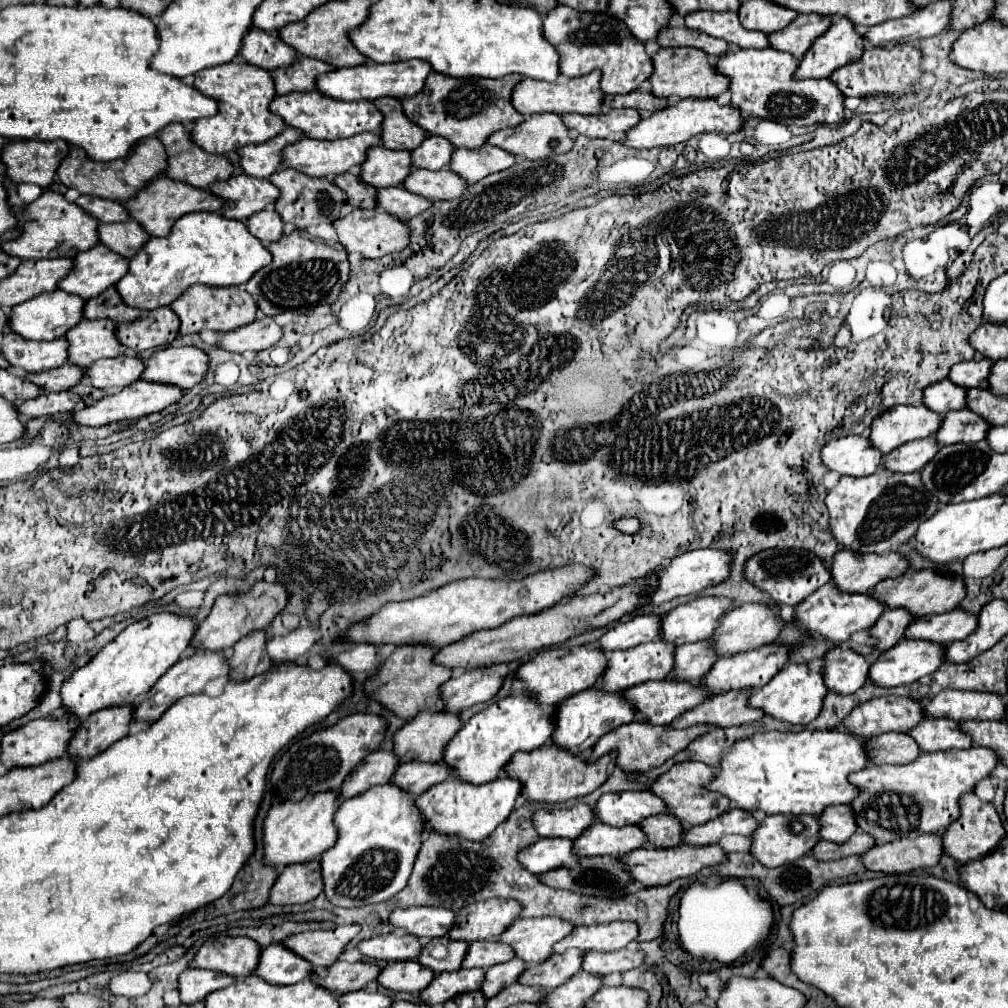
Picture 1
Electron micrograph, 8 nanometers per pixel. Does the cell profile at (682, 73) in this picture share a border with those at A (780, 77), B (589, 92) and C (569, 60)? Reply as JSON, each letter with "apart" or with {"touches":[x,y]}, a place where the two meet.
{"A":{"touches":[722,73]},"B":"apart","C":{"touches":[653,69]}}

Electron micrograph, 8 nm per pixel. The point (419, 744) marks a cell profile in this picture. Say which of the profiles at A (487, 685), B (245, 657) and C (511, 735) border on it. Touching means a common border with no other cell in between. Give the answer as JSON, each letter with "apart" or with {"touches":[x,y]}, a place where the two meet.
{"A":{"touches":[450,712]},"B":"apart","C":{"touches":[449,740]}}

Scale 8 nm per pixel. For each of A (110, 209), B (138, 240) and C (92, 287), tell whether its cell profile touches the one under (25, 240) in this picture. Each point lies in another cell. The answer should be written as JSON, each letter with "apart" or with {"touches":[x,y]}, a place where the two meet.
{"A":{"touches":[87,211]},"B":{"touches":[98,233]},"C":{"touches":[86,249]}}

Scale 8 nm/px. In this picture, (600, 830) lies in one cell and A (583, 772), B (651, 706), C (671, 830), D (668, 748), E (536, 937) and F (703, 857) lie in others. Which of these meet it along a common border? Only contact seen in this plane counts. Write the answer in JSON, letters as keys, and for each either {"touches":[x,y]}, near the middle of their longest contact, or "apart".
{"A":"apart","B":"apart","C":{"touches":[645,833]},"D":"apart","E":"apart","F":{"touches":[633,850]}}

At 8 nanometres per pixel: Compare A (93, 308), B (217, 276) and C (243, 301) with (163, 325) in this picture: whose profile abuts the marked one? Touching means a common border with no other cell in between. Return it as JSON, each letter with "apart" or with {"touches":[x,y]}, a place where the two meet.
{"A":{"touches":[133,320]},"B":{"touches":[157,307]},"C":{"touches":[177,316]}}

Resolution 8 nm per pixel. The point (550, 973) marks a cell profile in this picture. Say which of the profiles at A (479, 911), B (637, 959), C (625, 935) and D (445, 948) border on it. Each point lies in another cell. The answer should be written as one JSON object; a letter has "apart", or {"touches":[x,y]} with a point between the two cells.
{"A":"apart","B":{"touches":[583,960]},"C":{"touches":[571,947]},"D":"apart"}

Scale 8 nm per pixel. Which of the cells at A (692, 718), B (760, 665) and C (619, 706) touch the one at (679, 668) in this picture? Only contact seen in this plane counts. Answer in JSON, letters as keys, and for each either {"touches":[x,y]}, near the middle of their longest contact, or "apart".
{"A":"apart","B":{"touches":[707,672]},"C":"apart"}

